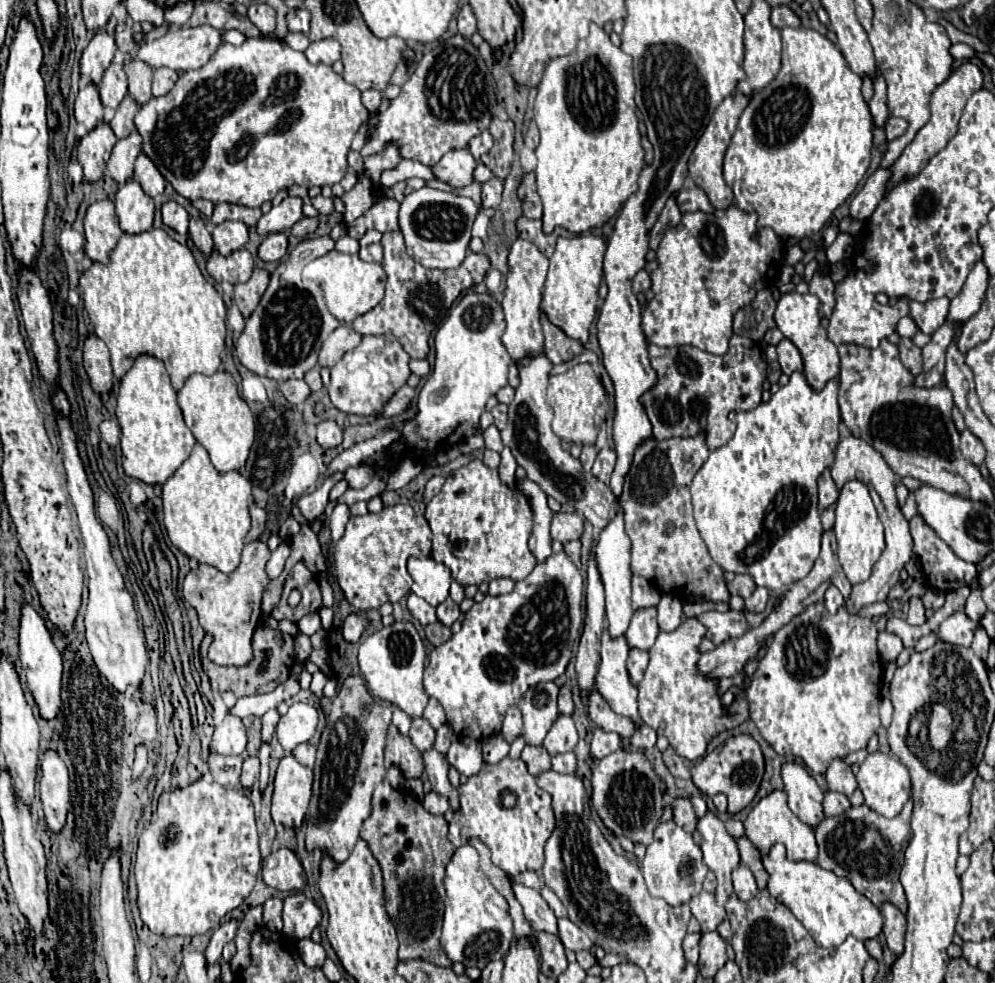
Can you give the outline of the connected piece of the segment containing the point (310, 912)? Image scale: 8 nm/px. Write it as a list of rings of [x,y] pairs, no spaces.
[[[293,893],[285,899],[285,905],[283,905],[283,933],[287,937],[291,937],[291,939],[311,937],[311,931],[319,925],[319,921],[321,921],[321,909],[311,899],[307,899],[305,895]]]

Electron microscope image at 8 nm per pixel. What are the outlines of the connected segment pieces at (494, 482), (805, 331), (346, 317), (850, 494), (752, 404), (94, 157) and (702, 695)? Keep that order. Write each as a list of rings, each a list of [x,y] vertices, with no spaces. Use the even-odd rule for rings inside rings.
[[[473,459],[465,467],[459,467],[455,473],[451,473],[445,479],[443,489],[427,503],[425,519],[429,521],[429,527],[433,531],[433,539],[443,549],[443,563],[451,569],[453,577],[459,585],[481,585],[491,583],[499,577],[509,577],[513,581],[521,581],[529,575],[529,571],[535,567],[537,559],[527,547],[527,539],[531,535],[533,527],[533,513],[529,507],[527,497],[517,489],[511,491],[505,483],[501,483],[497,469],[489,469],[483,461]]]
[[[785,293],[781,299],[779,299],[779,305],[777,305],[777,311],[775,311],[775,321],[777,321],[777,327],[779,331],[791,339],[795,343],[795,347],[799,349],[801,357],[803,357],[803,373],[805,373],[805,379],[807,383],[815,389],[815,391],[821,391],[827,381],[839,377],[839,353],[837,353],[837,345],[833,341],[829,341],[827,337],[827,331],[821,327],[821,319],[819,319],[819,299],[811,293]]]
[[[335,249],[311,261],[303,269],[303,275],[307,275],[309,279],[321,285],[331,315],[343,323],[351,323],[357,315],[371,311],[383,299],[385,281],[387,281],[387,275],[379,263],[365,263],[359,259],[359,255],[345,255]]]
[[[849,481],[841,489],[839,501],[837,501],[837,521],[835,521],[835,535],[837,535],[837,557],[843,567],[843,573],[847,579],[855,585],[871,577],[873,565],[881,557],[885,549],[885,537],[883,537],[883,523],[877,517],[875,505],[869,497],[869,489],[861,481]]]
[[[733,335],[725,357],[699,351],[697,347],[649,345],[651,367],[659,377],[657,387],[643,395],[643,405],[653,425],[653,437],[693,437],[703,431],[711,451],[725,445],[735,433],[735,425],[727,415],[731,411],[751,411],[761,403],[767,375],[767,361],[761,351],[757,341],[741,335]]]
[[[99,123],[95,129],[91,129],[85,137],[79,139],[77,145],[77,161],[85,169],[85,181],[97,181],[105,173],[107,159],[111,155],[111,149],[115,145],[117,137],[109,123]]]
[[[683,619],[683,623],[671,633],[659,633],[655,645],[649,651],[649,665],[643,681],[639,683],[639,715],[645,725],[653,727],[659,735],[669,739],[669,745],[683,757],[695,761],[705,755],[705,747],[717,733],[733,729],[749,719],[745,707],[745,695],[741,703],[733,707],[733,715],[721,711],[721,699],[715,693],[717,679],[705,679],[697,671],[699,643],[705,637],[705,627],[697,619]]]

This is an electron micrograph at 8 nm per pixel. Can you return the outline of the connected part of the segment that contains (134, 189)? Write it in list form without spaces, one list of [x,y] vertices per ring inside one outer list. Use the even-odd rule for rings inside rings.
[[[129,179],[123,187],[119,187],[115,195],[115,207],[119,225],[125,233],[133,235],[153,227],[155,203],[135,179]]]

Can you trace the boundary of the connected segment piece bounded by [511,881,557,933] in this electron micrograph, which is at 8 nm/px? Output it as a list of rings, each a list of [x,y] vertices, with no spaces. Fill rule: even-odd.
[[[511,881],[513,893],[517,897],[517,901],[523,907],[525,919],[529,921],[529,925],[533,927],[533,931],[549,931],[549,933],[557,933],[557,917],[551,911],[551,907],[545,903],[545,899],[541,899],[541,893],[535,889],[529,889],[521,883]]]

